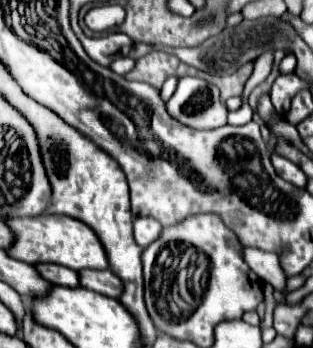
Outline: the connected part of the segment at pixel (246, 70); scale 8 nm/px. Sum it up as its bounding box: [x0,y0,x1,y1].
[220,62,254,102]

